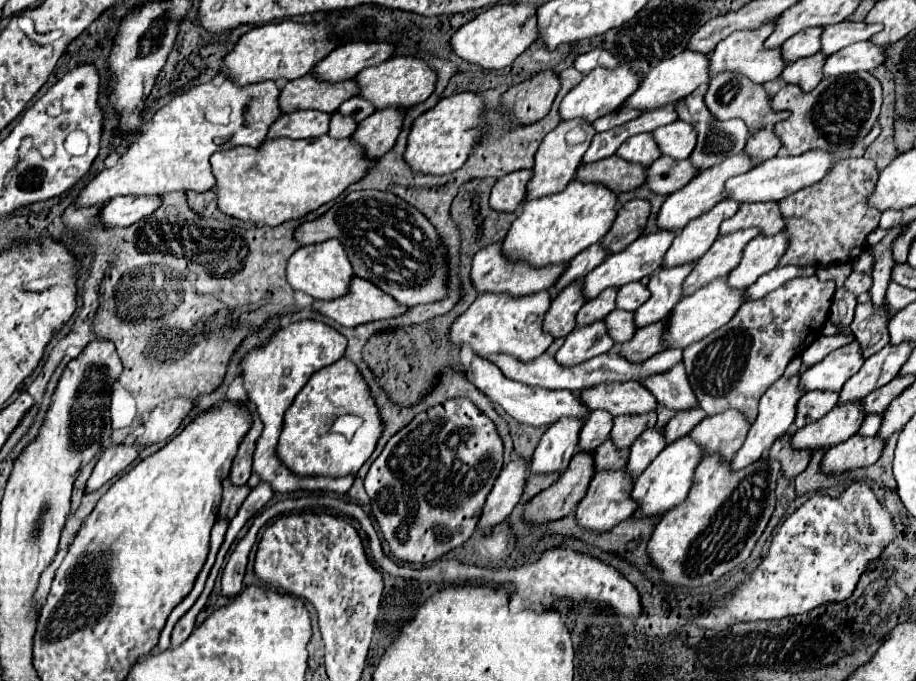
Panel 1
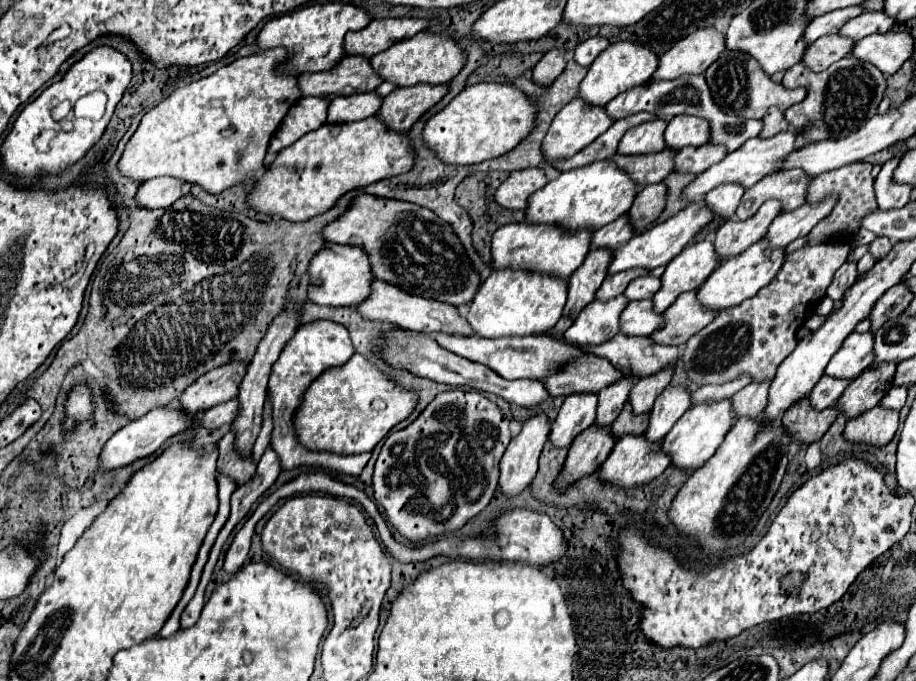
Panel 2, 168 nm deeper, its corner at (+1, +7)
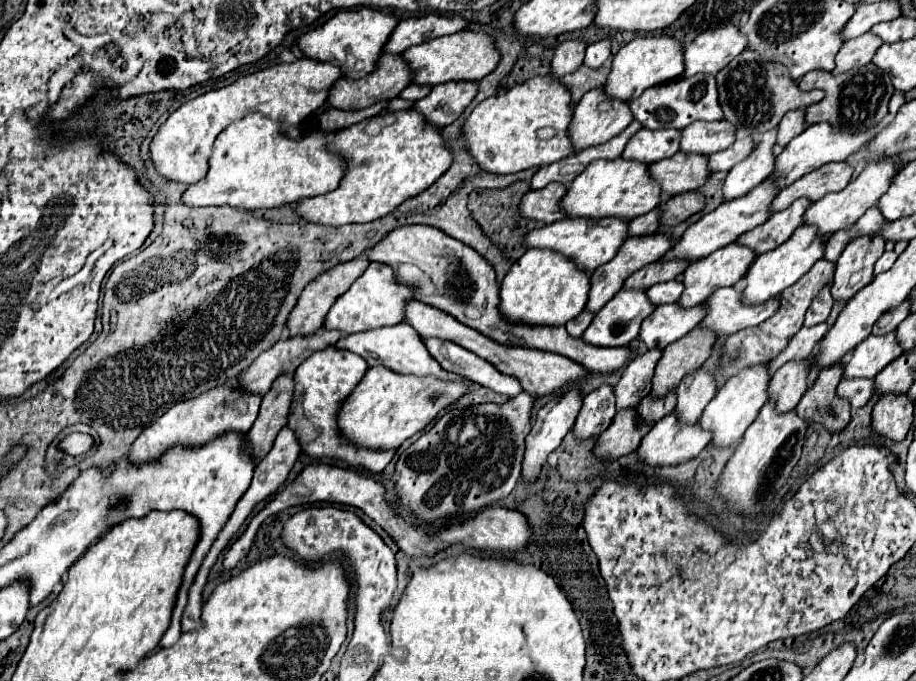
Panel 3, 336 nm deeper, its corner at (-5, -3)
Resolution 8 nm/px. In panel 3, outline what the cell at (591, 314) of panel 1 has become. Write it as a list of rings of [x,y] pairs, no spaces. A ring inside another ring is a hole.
[[[671,259],[671,263],[651,263],[647,267],[641,267],[639,271],[635,271],[623,287],[627,289],[649,289],[655,283],[661,281],[671,281],[675,279],[679,273],[683,273],[689,267],[689,263],[675,263],[675,259]]]

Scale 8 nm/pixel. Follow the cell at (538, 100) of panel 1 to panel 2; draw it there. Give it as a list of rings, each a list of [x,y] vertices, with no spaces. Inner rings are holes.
[[[551,49],[543,55],[543,59],[533,67],[533,83],[537,83],[539,87],[547,87],[553,83],[553,77],[559,77],[565,69],[565,59],[563,59],[561,49]]]

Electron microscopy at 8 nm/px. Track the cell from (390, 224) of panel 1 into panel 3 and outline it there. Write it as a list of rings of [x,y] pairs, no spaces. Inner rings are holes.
[[[429,225],[399,227],[391,231],[381,243],[367,249],[365,253],[369,259],[389,263],[395,271],[401,263],[411,263],[419,267],[435,285],[435,293],[431,297],[417,293],[415,299],[435,309],[443,309],[463,325],[481,331],[483,335],[495,339],[501,345],[517,345],[517,347],[559,353],[583,365],[587,371],[599,371],[599,373],[617,371],[629,357],[627,347],[615,347],[615,349],[595,347],[585,343],[583,339],[573,339],[571,335],[567,335],[565,327],[511,327],[511,323],[503,323],[503,315],[499,315],[499,285],[491,263],[487,263],[475,249],[463,245],[461,241],[445,235],[435,227]]]

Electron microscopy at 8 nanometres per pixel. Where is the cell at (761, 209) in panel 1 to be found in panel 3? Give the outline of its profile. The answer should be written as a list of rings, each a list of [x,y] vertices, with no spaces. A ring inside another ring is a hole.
[[[845,161],[827,163],[825,167],[811,171],[807,175],[803,175],[801,179],[797,179],[795,183],[783,187],[779,191],[779,195],[775,197],[775,201],[771,203],[771,209],[783,211],[799,197],[807,197],[811,201],[817,201],[831,191],[843,189],[851,181],[851,175],[853,175],[853,167],[849,163],[845,163]]]

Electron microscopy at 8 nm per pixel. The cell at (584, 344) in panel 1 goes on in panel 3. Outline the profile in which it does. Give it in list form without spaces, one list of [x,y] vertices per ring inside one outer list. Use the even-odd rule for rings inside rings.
[[[621,289],[591,321],[587,331],[583,333],[583,341],[599,345],[599,347],[623,347],[629,345],[637,335],[643,319],[651,315],[655,305],[647,299],[645,289]]]

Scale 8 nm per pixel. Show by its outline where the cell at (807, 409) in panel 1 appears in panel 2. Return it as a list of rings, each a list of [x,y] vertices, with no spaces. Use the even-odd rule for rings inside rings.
[[[823,375],[819,379],[819,383],[813,387],[813,391],[809,393],[809,403],[815,411],[823,411],[827,407],[831,407],[833,403],[837,403],[837,399],[841,397],[843,389],[849,385],[849,381],[845,379],[833,379]]]

